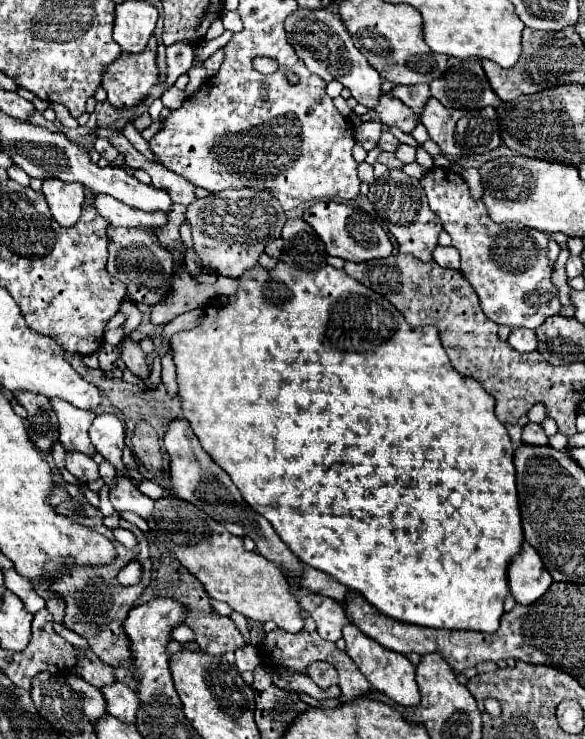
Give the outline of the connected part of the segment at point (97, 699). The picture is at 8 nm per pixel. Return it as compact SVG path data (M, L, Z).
M74 671L66 673L66 681L70 683L70 687L80 693L82 697L82 707L84 707L84 713L86 717L94 723L98 717L104 717L106 715L106 701L102 697L102 693L94 687L94 685L88 685L80 675L76 675Z

